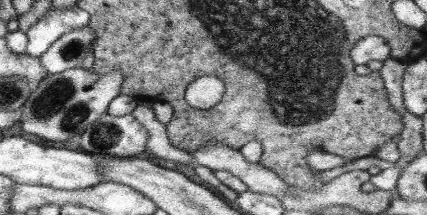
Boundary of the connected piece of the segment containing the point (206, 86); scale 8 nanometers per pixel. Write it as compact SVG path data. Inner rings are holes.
M204 75L194 79L186 87L185 101L194 108L208 110L220 102L224 93L222 79L214 75Z

